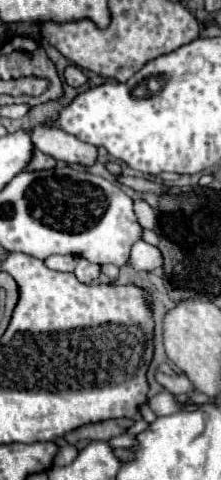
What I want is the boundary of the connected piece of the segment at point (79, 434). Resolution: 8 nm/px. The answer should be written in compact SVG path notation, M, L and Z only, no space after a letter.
M121 418L121 420L103 420L103 422L93 422L85 424L81 428L75 428L73 432L67 432L63 438L69 444L77 444L79 440L109 440L113 436L123 434L123 430L131 424L131 420Z

